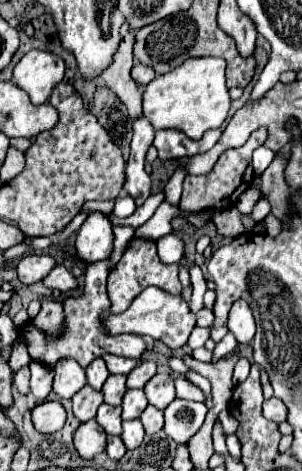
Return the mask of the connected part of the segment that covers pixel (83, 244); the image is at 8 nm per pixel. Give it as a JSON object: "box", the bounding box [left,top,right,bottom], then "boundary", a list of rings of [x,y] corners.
{"box":[76,213,114,263],"boundary":[[[90,213],[76,233],[76,251],[78,257],[86,263],[108,259],[114,249],[112,221],[104,213]]]}

